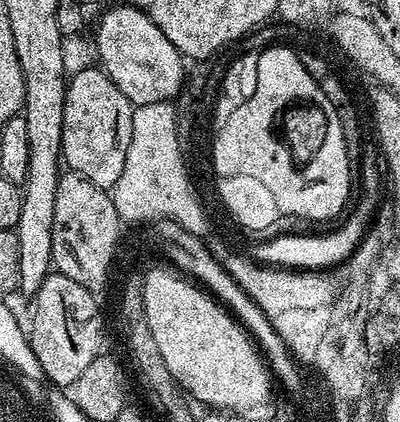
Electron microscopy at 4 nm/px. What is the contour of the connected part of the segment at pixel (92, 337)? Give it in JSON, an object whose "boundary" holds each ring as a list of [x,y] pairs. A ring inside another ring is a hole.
{"boundary":[[[55,271],[49,272],[37,291],[30,340],[44,376],[53,386],[76,383],[78,375],[82,375],[82,371],[86,371],[86,367],[90,367],[90,363],[101,356],[104,321],[100,318],[100,305],[96,301],[99,300],[86,287],[82,287],[82,283],[74,283],[74,279]]]}

